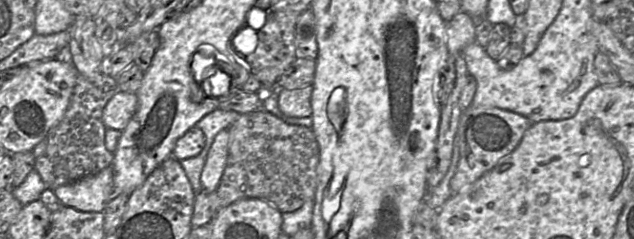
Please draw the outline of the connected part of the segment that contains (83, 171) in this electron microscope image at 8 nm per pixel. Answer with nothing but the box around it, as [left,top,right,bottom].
[34,74,118,189]

